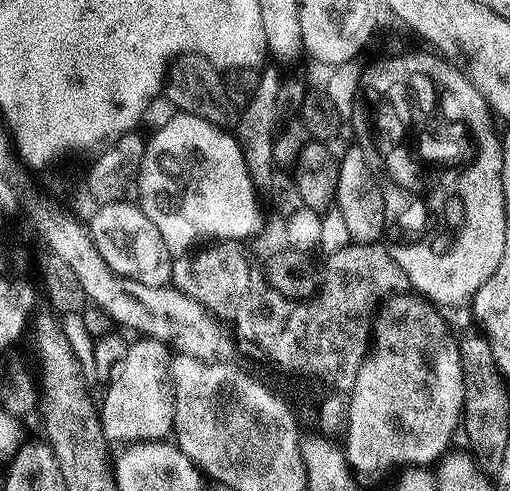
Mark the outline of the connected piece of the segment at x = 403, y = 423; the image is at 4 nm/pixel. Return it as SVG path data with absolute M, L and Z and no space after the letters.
M414 291L386 297L377 310L369 352L359 367L357 393L347 411L344 428L346 459L359 474L374 473L381 465L426 467L437 462L450 447L454 428L459 428L462 416L464 375L459 342L456 337L454 341L445 319L438 313L439 306Z

